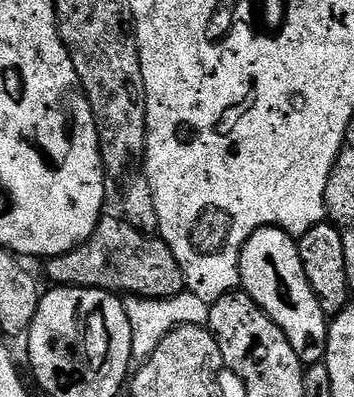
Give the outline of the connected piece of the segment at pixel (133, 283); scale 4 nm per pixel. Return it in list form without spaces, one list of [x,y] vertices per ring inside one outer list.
[[[103,217],[89,243],[81,243],[68,253],[45,260],[44,267],[51,284],[60,287],[95,287],[140,299],[171,299],[186,290],[184,273],[172,249],[161,238],[137,231],[122,217]]]

